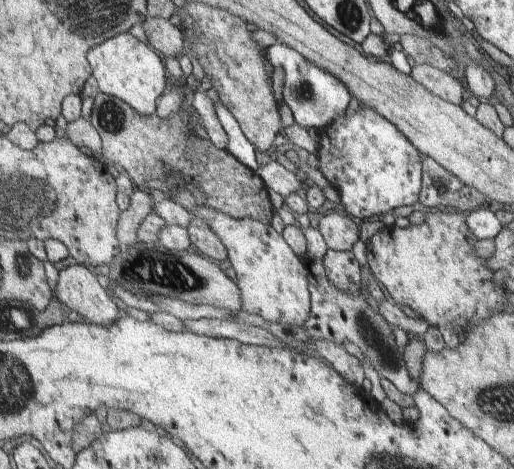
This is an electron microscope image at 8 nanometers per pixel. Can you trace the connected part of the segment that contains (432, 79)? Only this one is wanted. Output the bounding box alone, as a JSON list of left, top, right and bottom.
[411,64,462,106]

